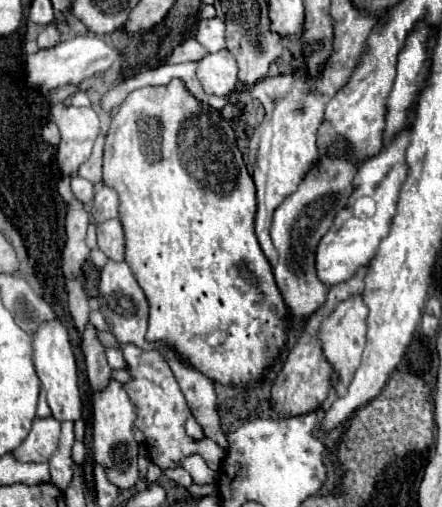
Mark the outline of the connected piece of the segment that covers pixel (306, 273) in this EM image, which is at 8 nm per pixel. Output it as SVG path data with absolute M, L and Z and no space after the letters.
M321 157L299 183L297 191L277 207L271 225L271 241L279 253L275 281L295 319L307 317L325 303L327 287L315 275L315 249L325 231L333 225L337 211L349 205L357 167L343 157Z

